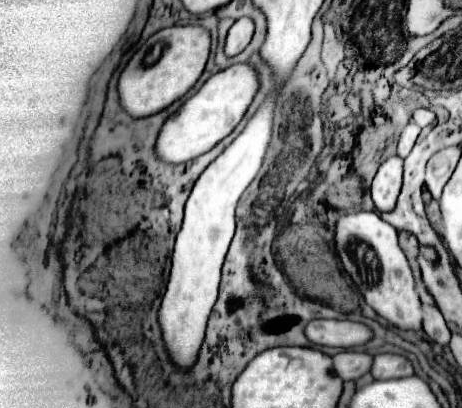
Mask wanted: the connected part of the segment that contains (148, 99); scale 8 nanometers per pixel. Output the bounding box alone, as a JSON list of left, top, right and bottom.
[119,25,211,117]

